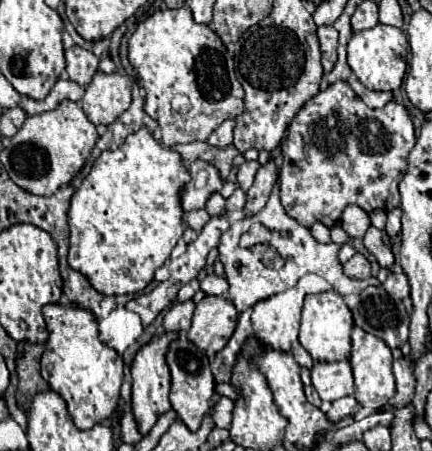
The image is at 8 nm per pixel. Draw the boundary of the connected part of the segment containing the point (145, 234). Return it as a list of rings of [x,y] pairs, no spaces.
[[[146,128],[130,134],[120,148],[102,152],[70,200],[68,264],[82,272],[90,280],[92,288],[106,296],[142,292],[154,280],[156,268],[160,268],[170,258],[172,248],[182,238],[186,228],[182,222],[184,210],[180,206],[180,190],[186,182],[188,172],[182,166],[180,154],[156,142]]]

